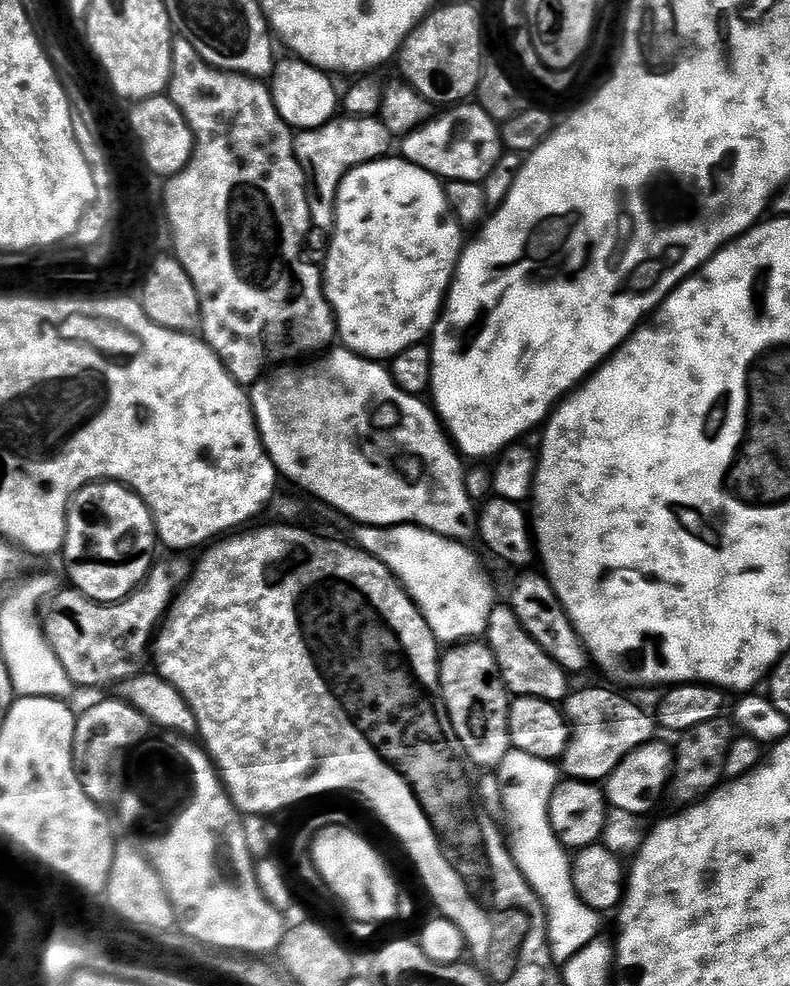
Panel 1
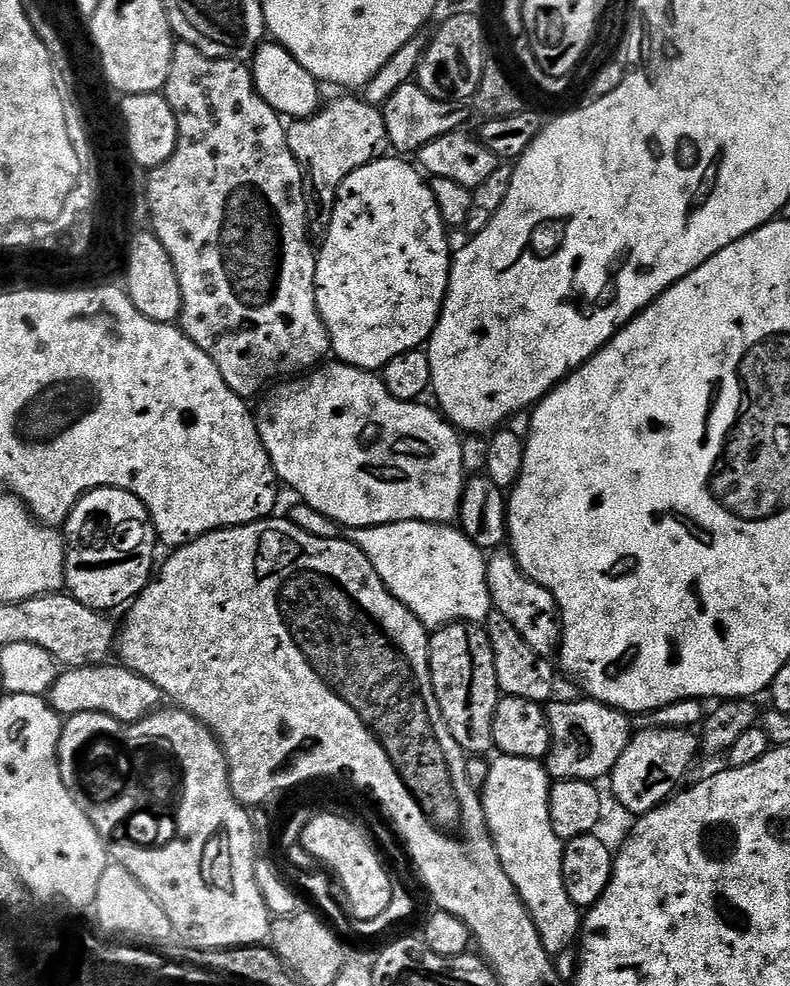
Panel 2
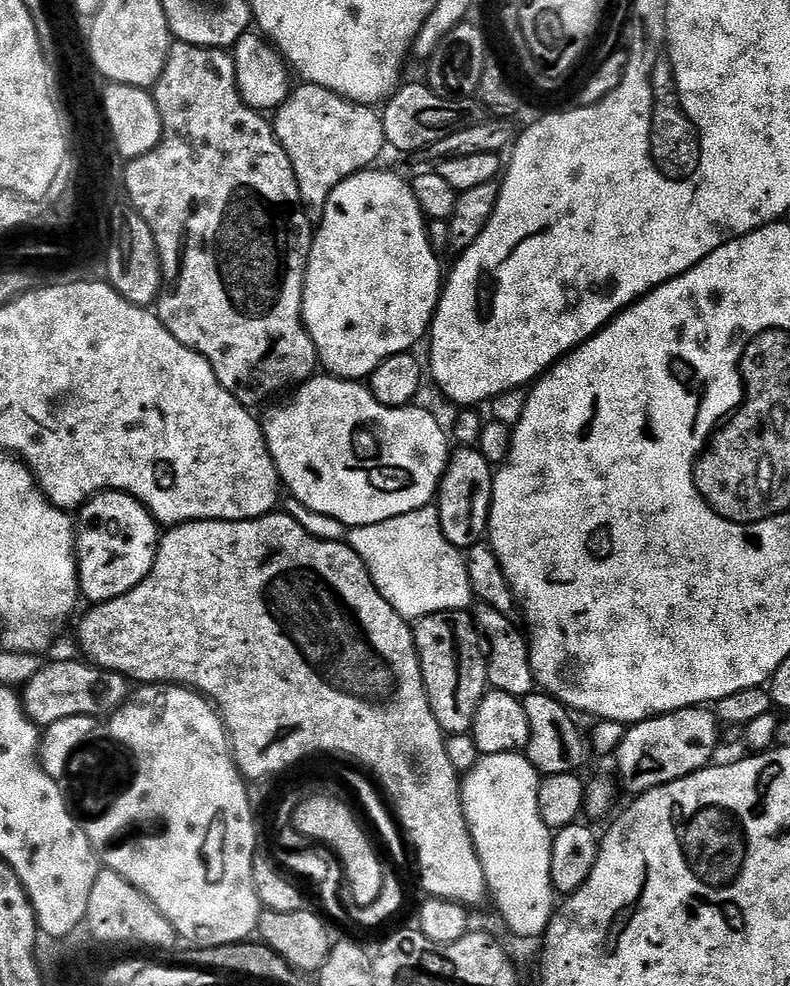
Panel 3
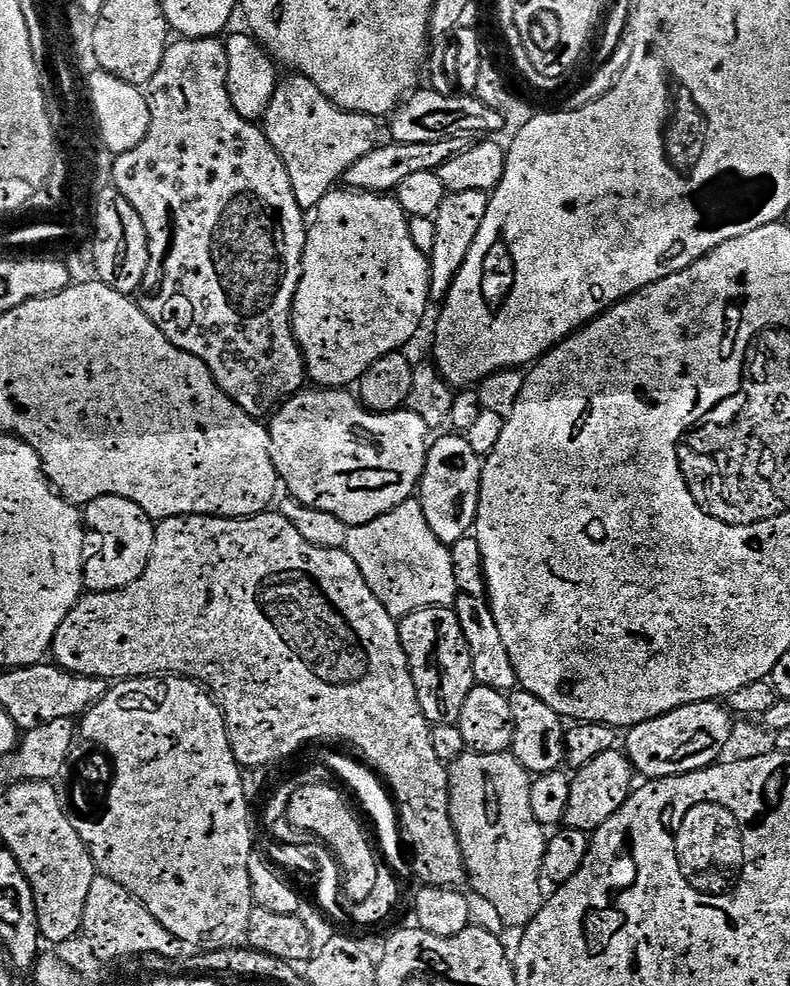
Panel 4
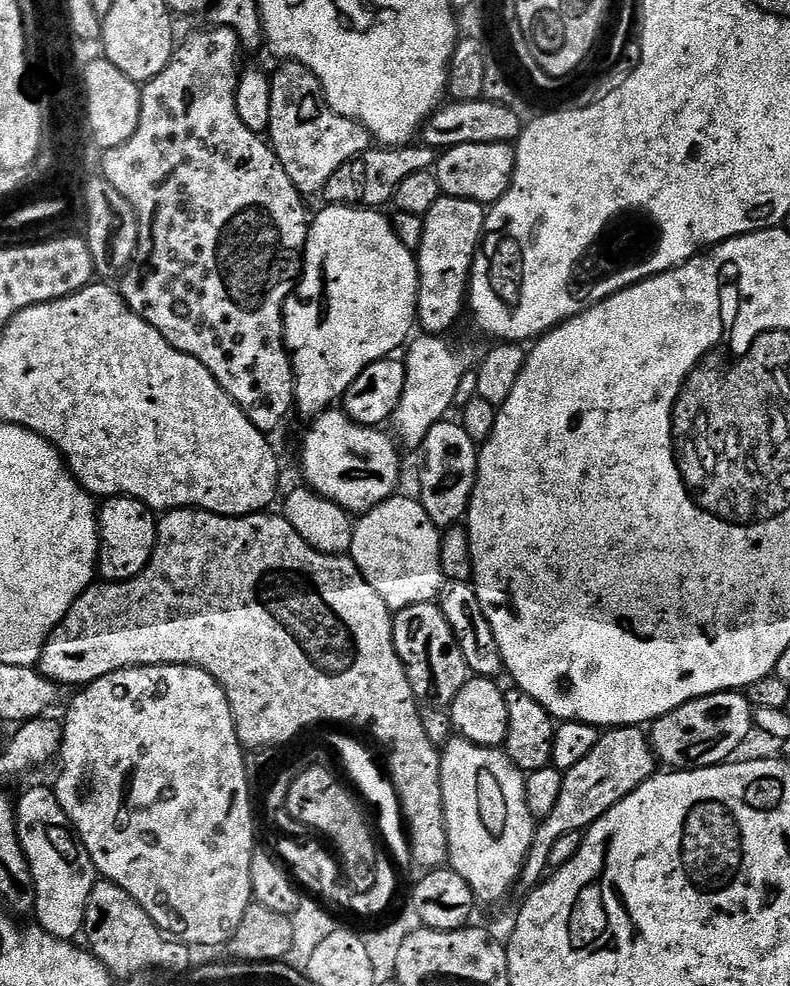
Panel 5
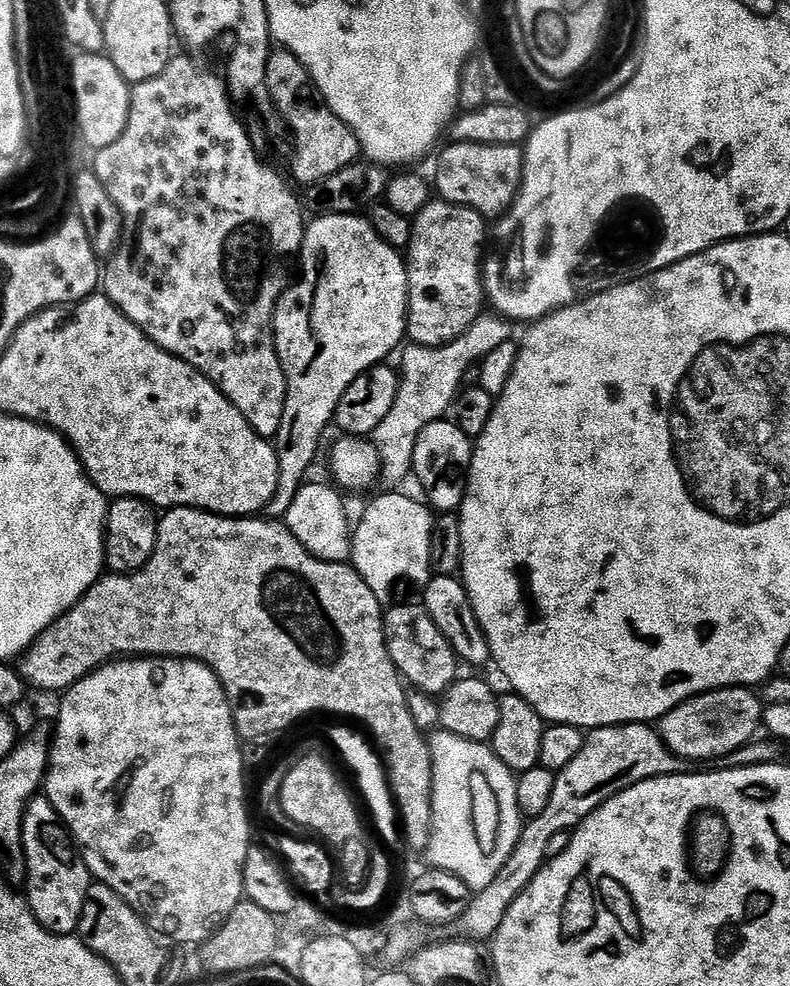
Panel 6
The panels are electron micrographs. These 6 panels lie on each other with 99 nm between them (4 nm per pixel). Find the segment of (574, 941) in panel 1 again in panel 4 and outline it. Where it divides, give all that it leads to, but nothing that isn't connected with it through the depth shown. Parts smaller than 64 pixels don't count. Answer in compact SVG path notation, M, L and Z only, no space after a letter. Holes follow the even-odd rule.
M465 751L457 757L450 768L450 791L452 793L452 825L464 855L467 879L472 888L500 915L508 928L522 930L538 914L544 904L545 893L540 893L546 832L530 810L530 773L508 752L482 754Z

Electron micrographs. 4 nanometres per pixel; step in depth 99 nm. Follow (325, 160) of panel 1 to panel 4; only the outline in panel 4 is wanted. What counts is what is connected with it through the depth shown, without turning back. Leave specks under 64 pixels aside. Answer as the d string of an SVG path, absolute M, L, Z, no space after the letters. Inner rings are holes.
M288 74L292 76L286 77L286 75L281 79L274 90L272 101L270 102L268 109L265 110L262 117L262 127L266 138L270 142L270 146L274 146L274 150L282 158L282 162L286 166L286 170L290 174L290 186L294 186L294 198L298 198L298 206L305 210L315 210L320 207L322 198L326 198L326 194L333 191L337 187L336 184L340 179L342 181L349 175L352 167L366 155L370 154L373 148L377 147L378 140L376 140L376 124L377 121L371 116L362 114L361 112L346 112L343 111L335 102L330 98L326 98L326 94L322 94L322 90L318 90L318 86L310 78L299 74Z

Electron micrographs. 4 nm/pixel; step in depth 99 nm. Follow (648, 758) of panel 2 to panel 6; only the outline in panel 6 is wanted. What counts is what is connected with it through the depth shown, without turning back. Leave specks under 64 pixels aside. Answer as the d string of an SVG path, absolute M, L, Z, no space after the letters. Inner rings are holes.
M747 687L739 688L718 688L714 692L703 692L701 696L693 696L685 704L680 704L674 710L660 717L658 721L658 731L664 739L666 747L671 750L673 756L679 756L681 761L688 760L709 760L715 762L729 756L731 752L738 751L739 748L746 747L757 739L762 728L762 700L755 691Z

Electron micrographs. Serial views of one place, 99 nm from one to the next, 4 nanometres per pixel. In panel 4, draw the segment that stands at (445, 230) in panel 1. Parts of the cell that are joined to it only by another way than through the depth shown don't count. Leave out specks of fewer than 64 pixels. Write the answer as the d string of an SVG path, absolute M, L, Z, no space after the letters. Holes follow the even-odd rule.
M333 190L328 192L326 198L322 198L320 207L315 209L314 216L316 216L316 221L314 219L311 221L308 230L308 241L304 251L304 269L302 270L302 278L296 291L296 297L292 303L292 329L296 335L297 342L300 344L300 352L304 355L307 379L311 383L313 380L316 383L313 385L320 388L344 390L355 385L371 364L378 362L383 356L399 353L403 349L400 347L419 330L420 323L423 322L424 315L428 312L428 300L430 301L432 296L432 265L429 257L424 255L422 250L418 250L418 246L414 244L414 240L411 237L410 218L405 214L402 206L395 198L388 194L376 195L372 192L359 190L340 191Z

